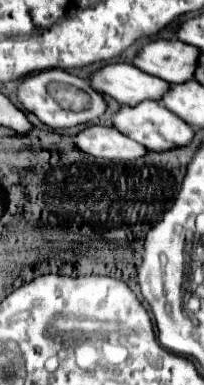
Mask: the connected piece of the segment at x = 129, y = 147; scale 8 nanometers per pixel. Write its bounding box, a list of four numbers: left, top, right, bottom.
[73,125,147,161]

